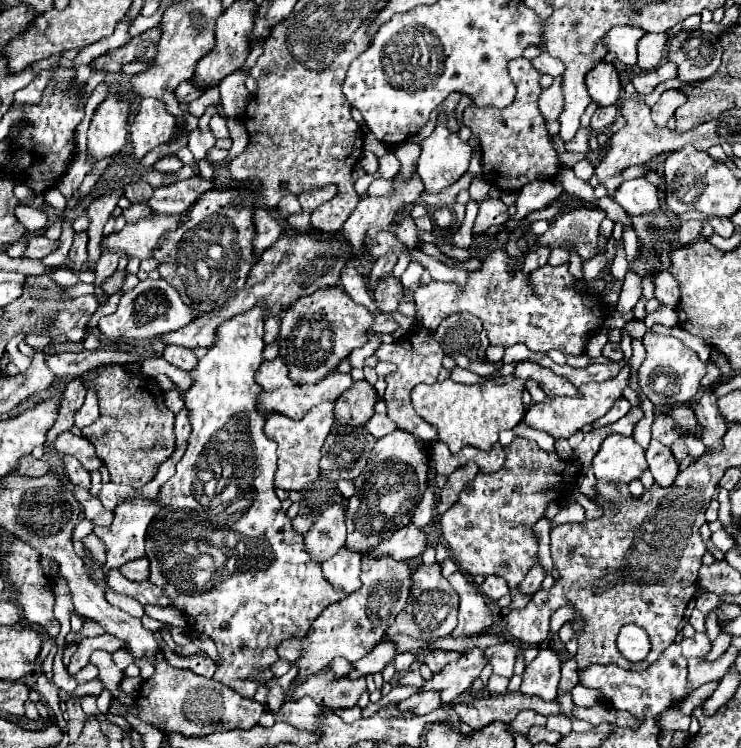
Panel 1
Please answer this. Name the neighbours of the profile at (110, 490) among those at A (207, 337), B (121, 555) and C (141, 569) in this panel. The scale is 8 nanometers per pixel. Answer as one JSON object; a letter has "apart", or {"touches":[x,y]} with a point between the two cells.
{"A":"apart","B":{"touches":[125,500]},"C":"apart"}

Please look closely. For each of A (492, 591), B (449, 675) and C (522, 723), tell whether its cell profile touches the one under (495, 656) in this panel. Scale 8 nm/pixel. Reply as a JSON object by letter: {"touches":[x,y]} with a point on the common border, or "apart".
{"A":"apart","B":{"touches":[484,656]},"C":"apart"}

